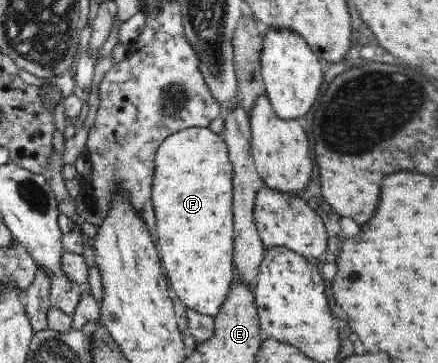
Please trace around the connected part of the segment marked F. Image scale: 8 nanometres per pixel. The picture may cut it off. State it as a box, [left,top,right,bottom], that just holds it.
[151,127,236,317]

